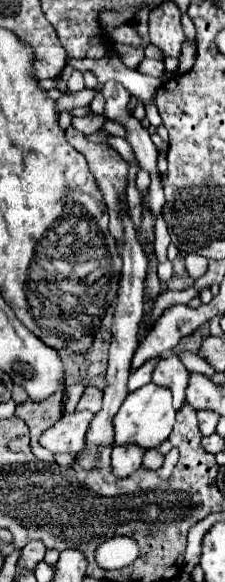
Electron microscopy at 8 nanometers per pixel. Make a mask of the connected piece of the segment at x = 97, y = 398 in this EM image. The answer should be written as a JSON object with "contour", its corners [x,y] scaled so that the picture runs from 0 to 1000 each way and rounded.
{"contour":[[[387,665],[369,672],[369,682],[342,692],[342,706],[440,710],[449,706],[449,692],[458,692],[458,672],[431,668],[431,665]]]}

